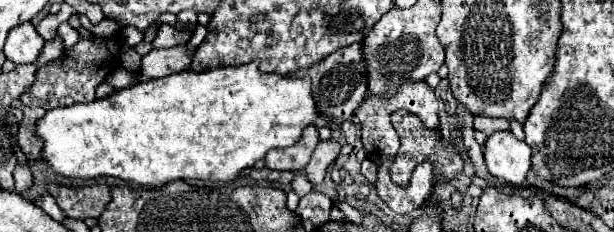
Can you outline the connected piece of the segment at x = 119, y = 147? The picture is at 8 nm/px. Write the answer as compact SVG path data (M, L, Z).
M248 62L244 66L222 66L200 74L186 70L116 90L88 104L48 110L44 118L36 120L36 138L42 142L44 164L64 178L92 180L98 176L114 176L130 184L152 188L178 178L230 182L244 168L265 158L268 150L296 144L302 136L302 128L316 124L316 120L318 112L308 78L264 74L258 62Z

